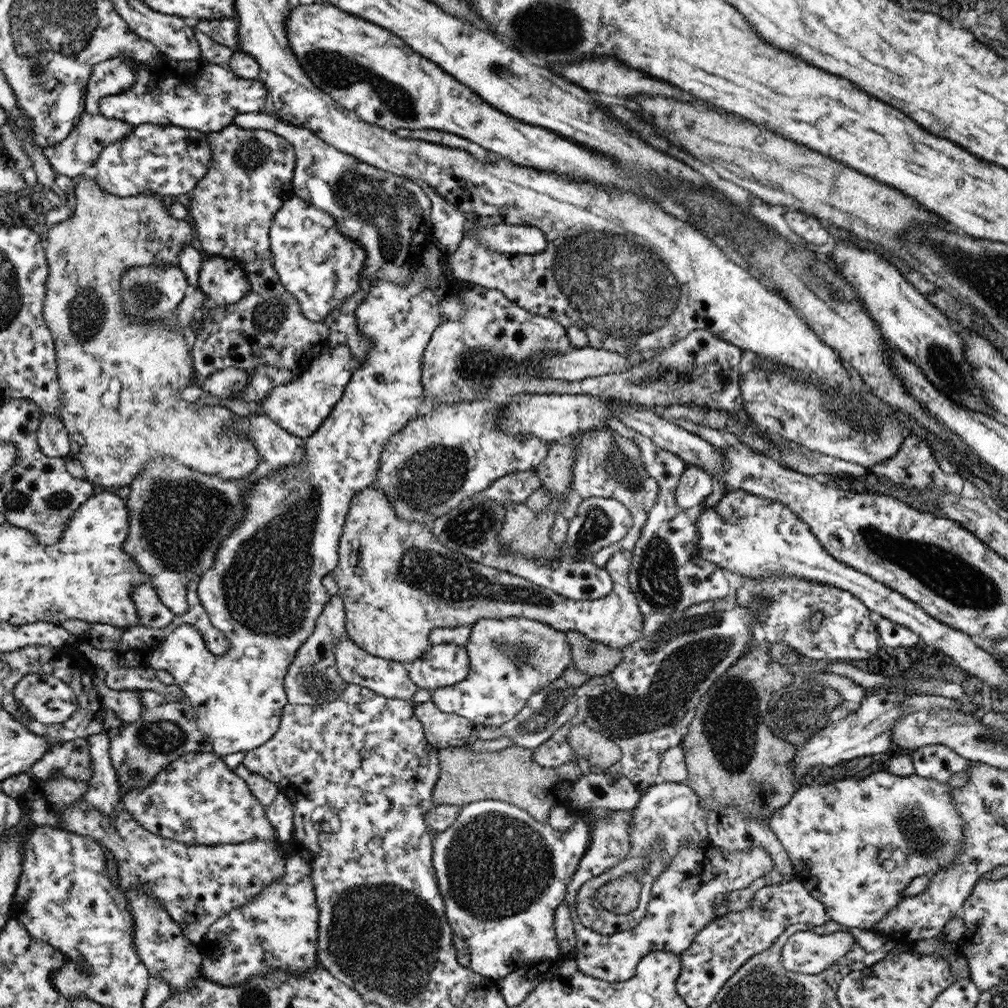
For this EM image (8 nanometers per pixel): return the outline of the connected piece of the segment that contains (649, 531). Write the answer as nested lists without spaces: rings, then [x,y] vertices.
[[[636,433],[631,440],[640,448],[640,459],[644,462],[648,475],[654,478],[659,486],[656,505],[649,512],[641,537],[632,550],[632,565],[627,578],[631,592],[636,595],[640,611],[644,615],[660,613],[667,616],[675,610],[684,610],[698,603],[727,596],[730,588],[722,569],[698,554],[700,546],[695,519],[697,513],[703,512],[705,508],[717,506],[724,493],[731,489],[722,482],[722,478],[716,476],[720,489],[710,492],[700,508],[689,512],[679,510],[675,504],[675,495],[680,477],[684,474],[685,460],[656,446],[642,434]]]

